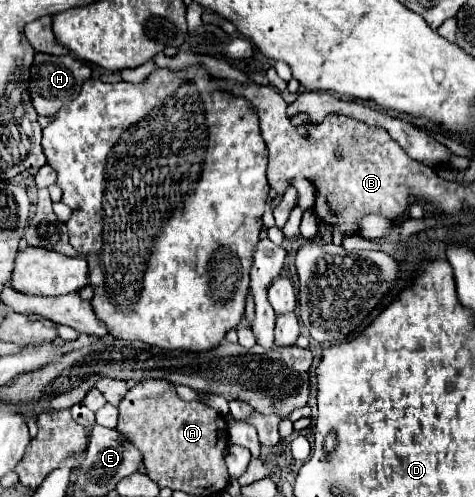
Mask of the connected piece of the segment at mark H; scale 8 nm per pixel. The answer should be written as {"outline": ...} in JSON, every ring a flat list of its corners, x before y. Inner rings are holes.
{"outline":[[36,54,30,68,28,90,32,96,32,106,36,106,38,116,52,116,58,112,68,100,74,100,82,88,82,84,90,78,92,70,86,62,80,62,72,56,52,56,52,54]]}

